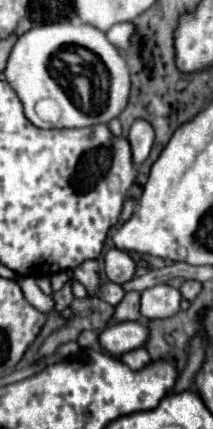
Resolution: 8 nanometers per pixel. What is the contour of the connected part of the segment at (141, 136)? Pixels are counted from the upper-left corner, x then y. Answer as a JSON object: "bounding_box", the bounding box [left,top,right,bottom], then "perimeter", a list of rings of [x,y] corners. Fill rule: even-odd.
{"bounding_box":[128,119,154,167],"perimeter":[[[138,119],[130,127],[128,141],[130,141],[130,147],[132,147],[132,163],[134,163],[134,167],[140,167],[142,161],[148,157],[148,153],[152,149],[154,129],[146,121]]]}

